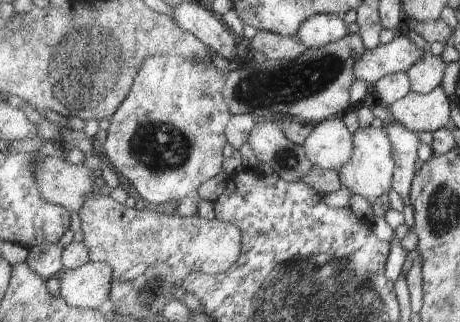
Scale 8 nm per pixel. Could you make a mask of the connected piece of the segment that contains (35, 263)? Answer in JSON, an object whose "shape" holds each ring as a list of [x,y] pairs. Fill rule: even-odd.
{"shape":[[[45,243],[33,247],[27,252],[27,264],[42,278],[59,276],[65,268],[63,264],[62,244]]]}

